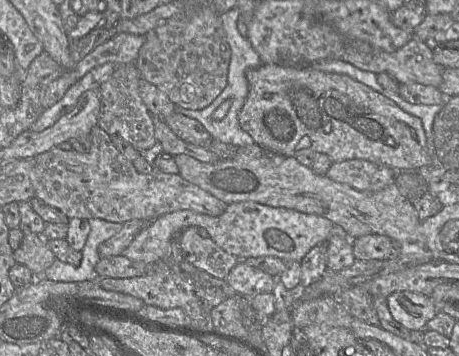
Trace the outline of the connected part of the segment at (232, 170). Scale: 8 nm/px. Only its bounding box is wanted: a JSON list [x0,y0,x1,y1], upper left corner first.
[175,144,421,244]

